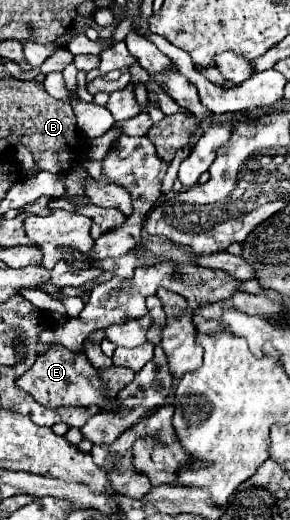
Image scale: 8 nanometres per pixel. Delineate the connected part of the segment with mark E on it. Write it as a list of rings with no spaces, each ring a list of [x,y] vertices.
[[[53,348],[45,354],[37,356],[31,370],[27,370],[17,384],[31,394],[39,404],[45,408],[57,408],[57,406],[91,406],[97,404],[101,410],[109,410],[113,400],[107,400],[103,396],[103,388],[99,386],[99,374],[91,366],[85,354],[81,352],[69,352],[67,348]]]

